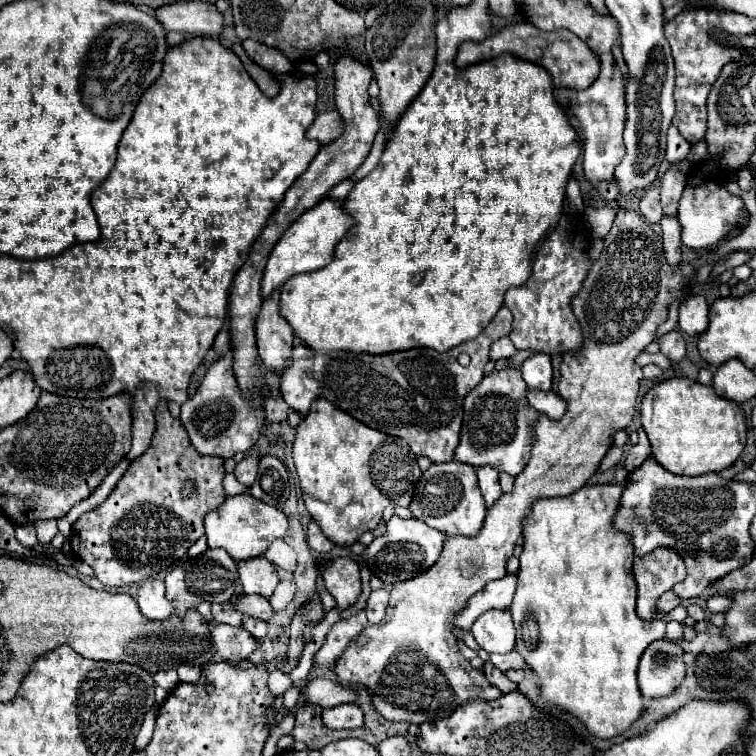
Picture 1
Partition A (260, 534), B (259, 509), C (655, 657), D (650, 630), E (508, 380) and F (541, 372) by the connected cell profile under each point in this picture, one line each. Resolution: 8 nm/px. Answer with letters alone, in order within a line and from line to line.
A B
C
D
E
F

